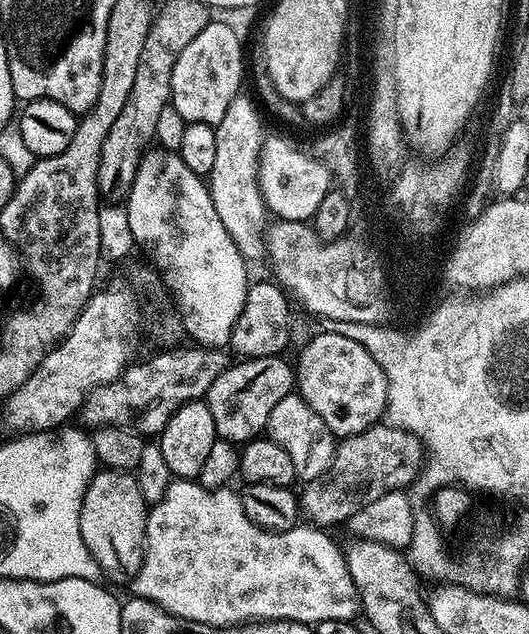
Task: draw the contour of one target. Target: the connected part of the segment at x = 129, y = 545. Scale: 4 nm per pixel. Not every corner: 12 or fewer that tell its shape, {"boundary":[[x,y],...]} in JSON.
{"boundary":[[96,471],[81,538],[100,573],[130,585],[149,505],[130,472]]}

